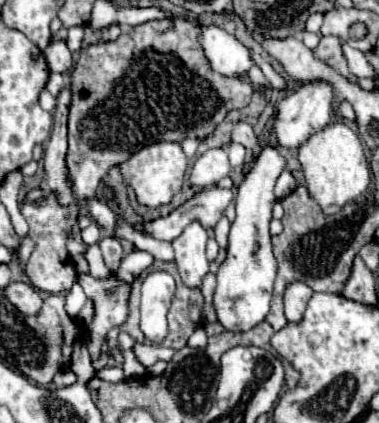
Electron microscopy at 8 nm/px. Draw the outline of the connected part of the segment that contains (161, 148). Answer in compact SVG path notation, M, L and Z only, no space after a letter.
M159 141L159 143L147 145L147 147L141 147L135 155L131 155L121 165L123 179L125 179L125 183L129 183L133 187L137 201L151 209L167 205L173 199L173 195L183 185L185 169L187 169L187 157L185 157L181 145L173 143L173 141Z

